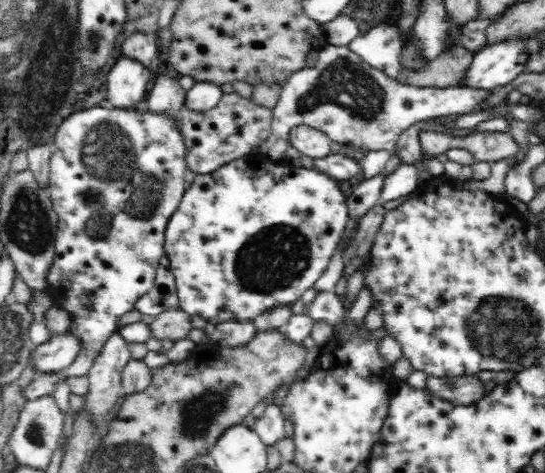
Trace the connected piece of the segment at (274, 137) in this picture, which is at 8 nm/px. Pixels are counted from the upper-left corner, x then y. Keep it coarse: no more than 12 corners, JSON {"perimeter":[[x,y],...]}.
{"perimeter":[[348,46],[287,78],[259,146],[290,131],[393,152],[417,121],[479,109],[493,89],[395,81]]}

